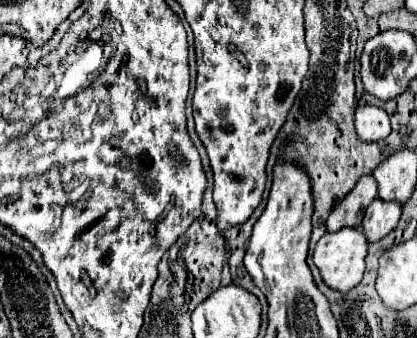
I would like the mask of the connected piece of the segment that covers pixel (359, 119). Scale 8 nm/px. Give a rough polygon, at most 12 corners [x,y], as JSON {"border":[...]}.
{"border":[[358,105],[354,125],[362,141],[384,141],[390,119],[380,107]]}

